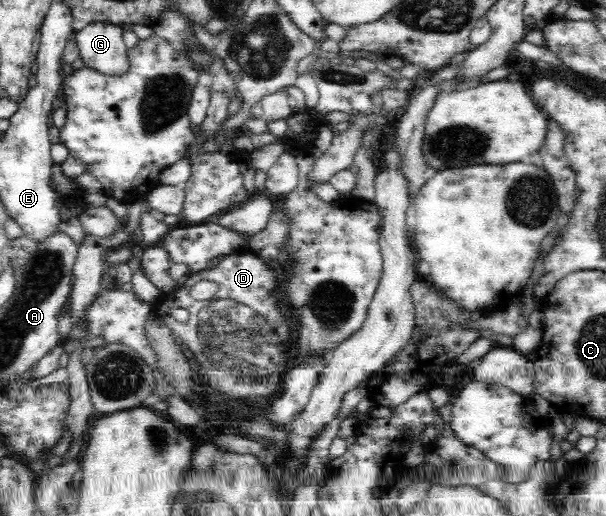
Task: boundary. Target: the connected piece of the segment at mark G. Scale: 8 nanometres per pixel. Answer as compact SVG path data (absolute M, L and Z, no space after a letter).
M91 23L74 34L85 66L110 76L128 72L129 51L122 39L124 28L121 25Z

